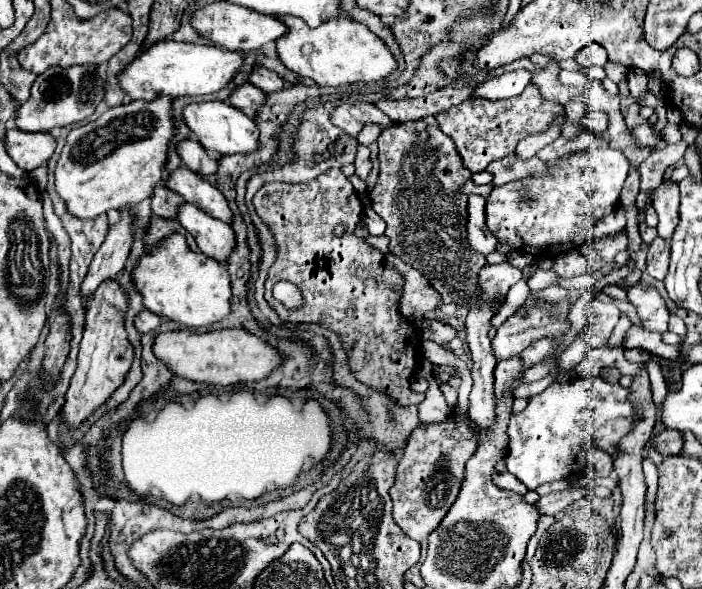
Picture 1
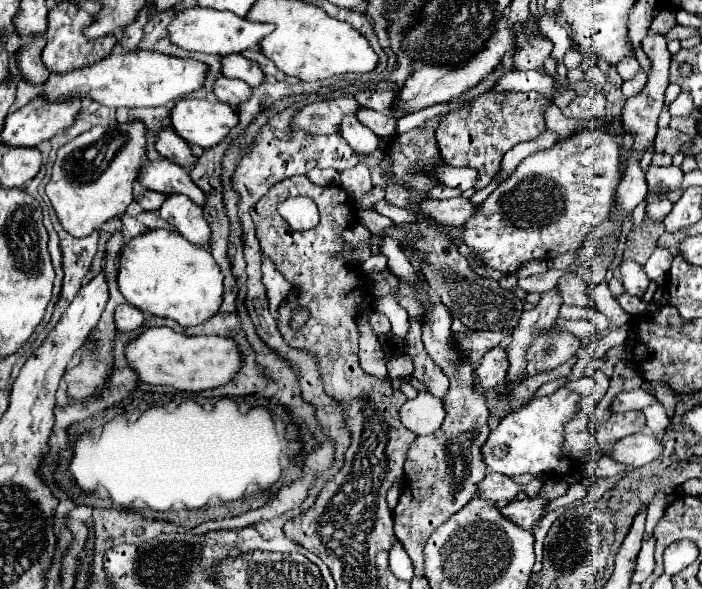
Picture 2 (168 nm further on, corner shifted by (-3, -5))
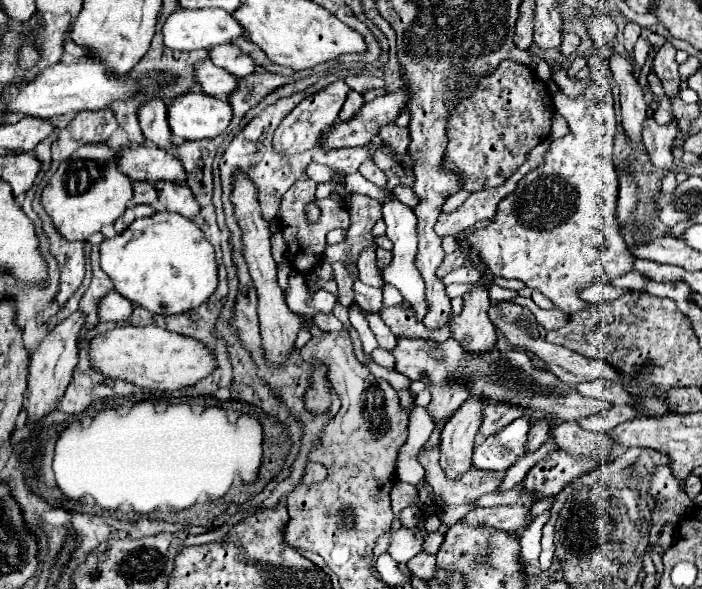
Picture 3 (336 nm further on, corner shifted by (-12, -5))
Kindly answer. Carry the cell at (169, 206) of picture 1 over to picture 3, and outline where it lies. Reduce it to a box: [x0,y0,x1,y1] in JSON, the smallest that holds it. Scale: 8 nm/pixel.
[132,180,158,206]

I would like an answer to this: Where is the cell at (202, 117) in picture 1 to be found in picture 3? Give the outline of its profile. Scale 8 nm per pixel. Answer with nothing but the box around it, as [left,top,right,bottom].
[168,92,232,140]

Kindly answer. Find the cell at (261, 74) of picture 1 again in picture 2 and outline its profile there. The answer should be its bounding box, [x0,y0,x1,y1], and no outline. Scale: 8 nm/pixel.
[223,54,265,88]

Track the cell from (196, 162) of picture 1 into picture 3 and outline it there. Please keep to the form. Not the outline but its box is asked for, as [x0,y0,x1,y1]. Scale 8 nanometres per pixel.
[138,98,174,148]

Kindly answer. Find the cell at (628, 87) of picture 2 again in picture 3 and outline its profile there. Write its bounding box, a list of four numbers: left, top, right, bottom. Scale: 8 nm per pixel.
[634,36,650,66]

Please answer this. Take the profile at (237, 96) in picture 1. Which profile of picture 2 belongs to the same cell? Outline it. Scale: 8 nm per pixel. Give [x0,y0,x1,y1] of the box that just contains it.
[215,76,251,108]

